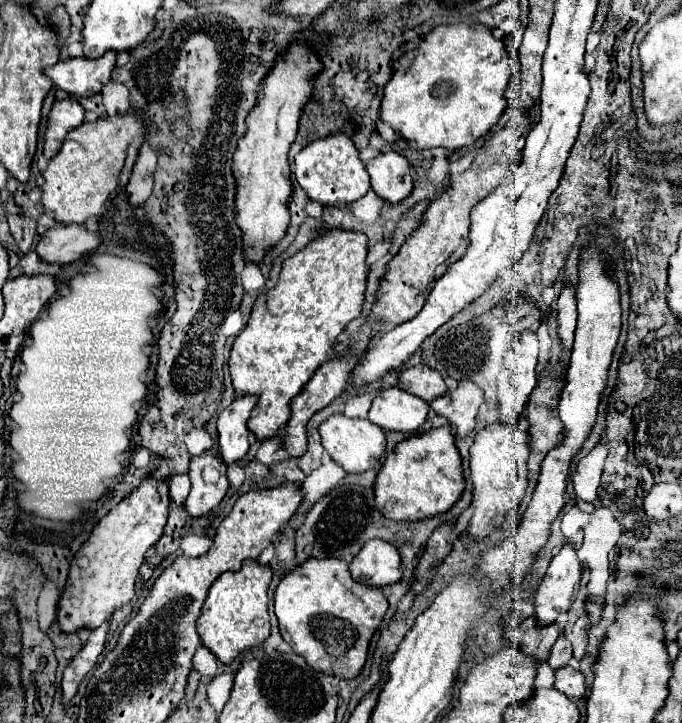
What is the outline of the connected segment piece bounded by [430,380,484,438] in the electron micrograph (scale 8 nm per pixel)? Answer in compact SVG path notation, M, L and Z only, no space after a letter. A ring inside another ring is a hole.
M462 380L458 382L456 390L450 390L446 396L440 396L438 400L432 400L430 406L436 414L444 416L450 422L450 426L454 426L458 438L464 438L474 430L474 418L482 402L482 390L474 382Z

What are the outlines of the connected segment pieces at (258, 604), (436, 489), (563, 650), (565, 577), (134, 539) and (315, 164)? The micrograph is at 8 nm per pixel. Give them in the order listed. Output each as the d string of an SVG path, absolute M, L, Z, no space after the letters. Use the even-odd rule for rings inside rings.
M244 560L240 570L224 572L212 584L208 598L202 606L202 616L198 618L198 632L202 644L210 648L220 662L230 664L242 650L262 644L270 636L266 596L270 580L272 580L270 566L262 566L258 560Z
M450 426L428 430L396 444L374 482L374 500L382 516L390 520L426 520L448 512L464 490L462 460Z
M560 634L558 640L556 640L556 644L552 646L552 654L550 654L548 664L550 664L552 670L558 670L558 668L566 666L570 658L572 658L572 644L566 640L564 634Z
M564 544L552 558L534 596L536 626L554 624L558 614L564 614L574 598L574 590L582 578L582 564L572 548Z
M146 478L126 500L112 508L92 530L90 538L76 552L68 580L58 602L56 624L62 632L76 632L80 628L94 630L110 618L120 606L134 598L134 582L144 554L162 536L168 520L168 480Z
M330 134L326 138L310 142L304 150L296 154L294 174L302 190L308 194L308 198L324 206L350 204L370 190L368 172L358 156L354 142L346 134Z

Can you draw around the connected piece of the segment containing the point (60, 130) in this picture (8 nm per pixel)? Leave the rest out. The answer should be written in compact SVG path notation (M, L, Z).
M66 98L54 102L48 114L48 124L44 134L44 156L52 158L62 148L66 134L78 128L82 122L84 122L84 108L80 106L78 100Z

